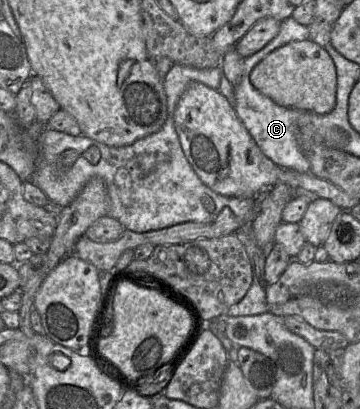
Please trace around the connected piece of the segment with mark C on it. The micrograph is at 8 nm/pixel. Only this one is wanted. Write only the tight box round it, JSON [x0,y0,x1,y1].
[233,17,310,172]

